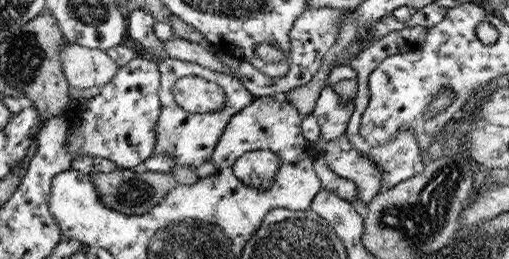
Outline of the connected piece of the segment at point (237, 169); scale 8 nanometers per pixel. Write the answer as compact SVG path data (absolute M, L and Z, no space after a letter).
M271 151L246 152L233 165L234 175L243 184L271 182L279 167L280 158Z

